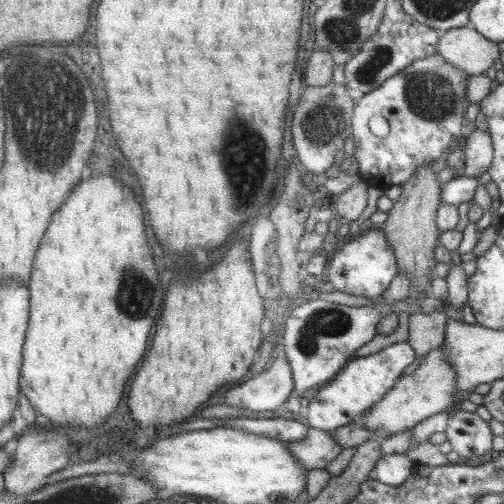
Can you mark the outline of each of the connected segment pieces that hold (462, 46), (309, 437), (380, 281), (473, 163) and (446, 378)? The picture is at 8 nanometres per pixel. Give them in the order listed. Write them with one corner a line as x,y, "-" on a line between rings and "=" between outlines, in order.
469,26
445,31
437,43
437,53
443,60
468,75
485,73
500,51
496,42
483,38
=
310,427
303,440
285,446
295,456
297,462
307,470
324,468
342,450
329,433
=
368,230
348,237
335,246
330,266
321,280
331,282
334,290
356,297
379,297
390,288
396,275
396,262
392,248
387,244
383,231
=
475,127
464,137
461,149
464,154
464,176
476,177
488,171
492,162
492,142
487,131
=
444,346
432,348
424,354
423,362
415,368
409,376
403,376
387,392
381,401
375,403
369,411
363,411
365,420
361,426
365,426
369,432
383,431
388,436
405,432
422,422
424,418
432,414
442,412
453,402
455,396
455,372
451,370
449,362
445,362

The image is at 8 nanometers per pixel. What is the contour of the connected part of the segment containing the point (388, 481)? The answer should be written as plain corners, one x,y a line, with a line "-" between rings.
388,454
378,458
372,470
372,477
389,486
399,486
411,474
416,464
401,454

